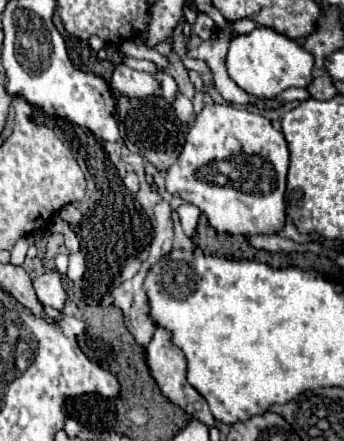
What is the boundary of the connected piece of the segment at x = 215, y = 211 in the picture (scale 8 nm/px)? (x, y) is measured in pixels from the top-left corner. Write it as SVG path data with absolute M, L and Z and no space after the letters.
M205 106L201 114L195 116L187 142L183 146L185 156L169 168L169 192L179 194L185 202L195 204L203 214L207 214L209 224L217 232L227 234L277 234L285 222L285 180L289 170L289 148L279 130L261 116L261 112L251 112L249 108Z

